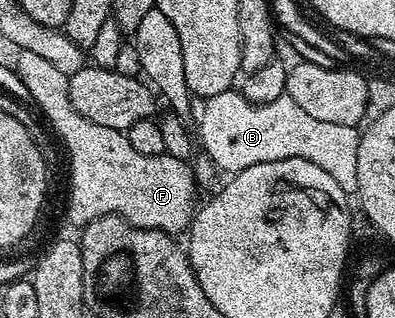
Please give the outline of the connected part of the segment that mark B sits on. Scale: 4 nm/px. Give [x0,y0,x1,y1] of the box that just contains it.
[196,89,360,196]

